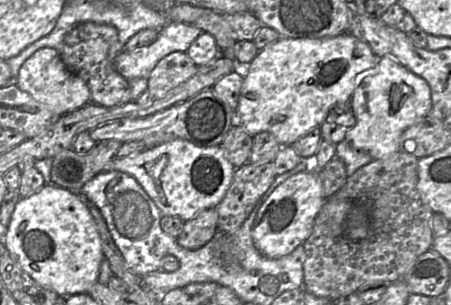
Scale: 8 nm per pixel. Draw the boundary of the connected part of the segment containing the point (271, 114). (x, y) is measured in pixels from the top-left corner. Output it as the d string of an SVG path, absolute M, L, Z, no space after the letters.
M344 33L335 37L326 38L283 38L280 37L276 41L267 44L258 52L256 57L247 66L247 73L244 77L240 91L240 97L237 108L239 125L241 125L251 136L257 133L267 131L273 134L281 145L293 145L299 138L306 135L311 129L320 127L326 119L328 113L337 105L349 103L351 95L356 88L356 80L358 81L365 72L373 68L378 63L378 57L373 53L368 43L361 37L356 37L351 33Z

